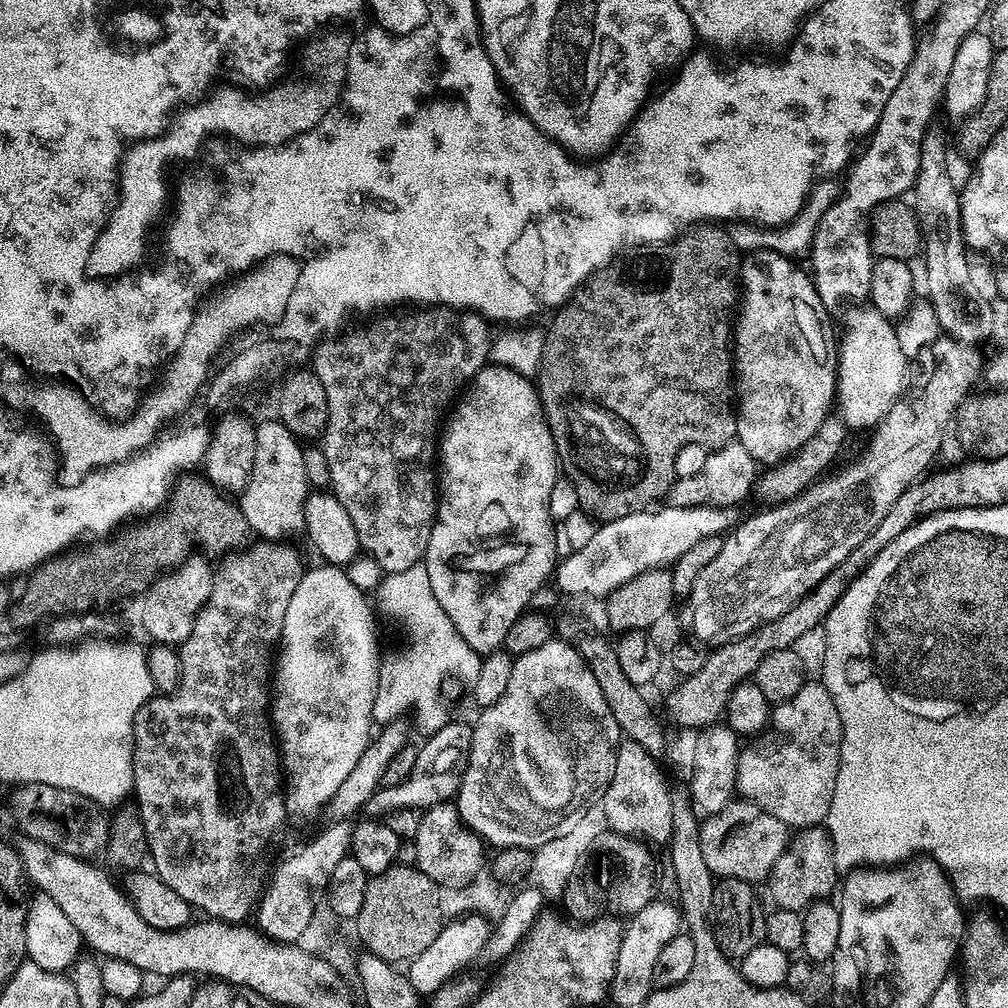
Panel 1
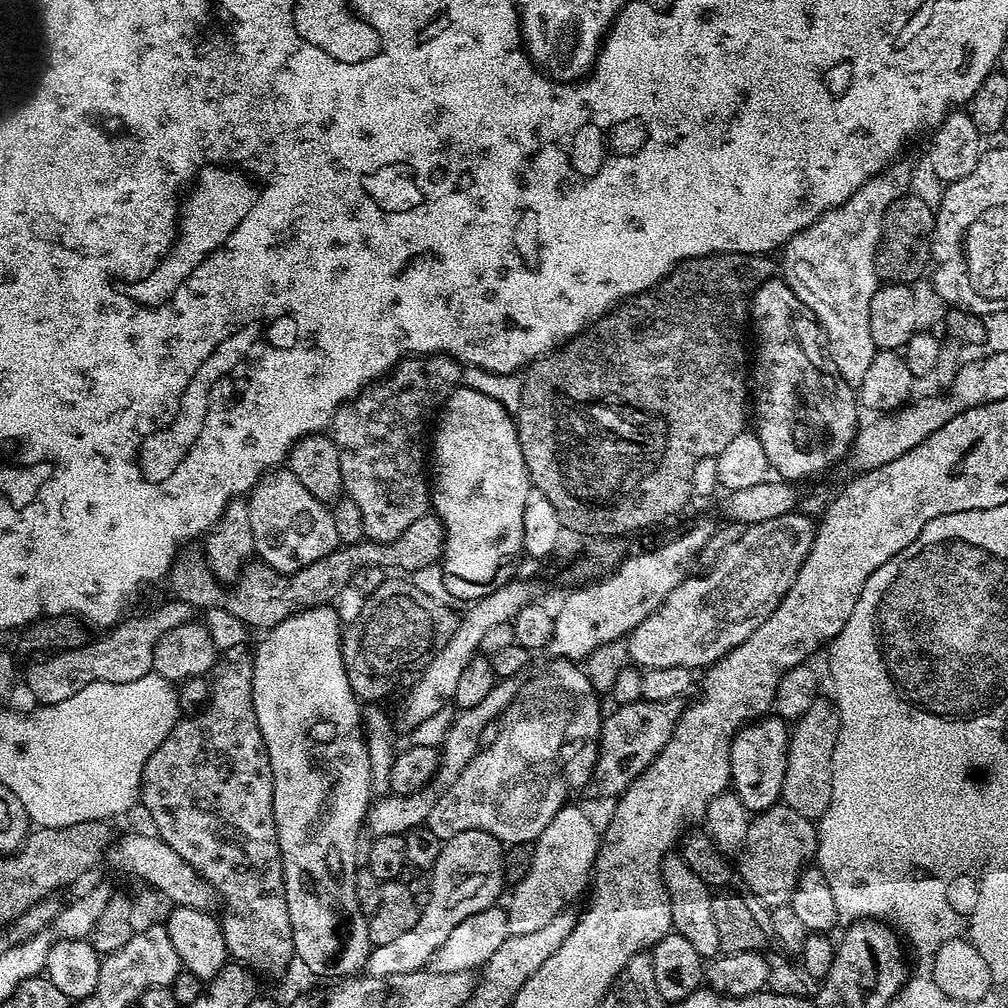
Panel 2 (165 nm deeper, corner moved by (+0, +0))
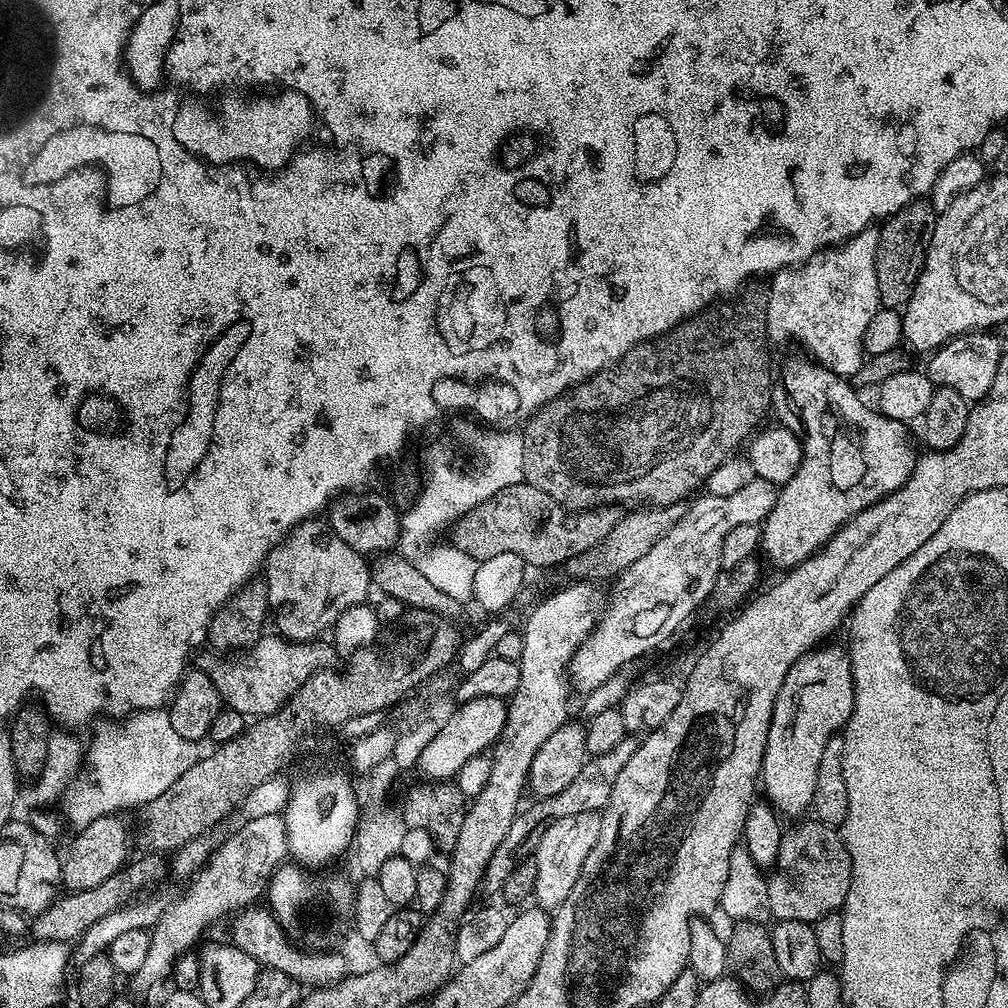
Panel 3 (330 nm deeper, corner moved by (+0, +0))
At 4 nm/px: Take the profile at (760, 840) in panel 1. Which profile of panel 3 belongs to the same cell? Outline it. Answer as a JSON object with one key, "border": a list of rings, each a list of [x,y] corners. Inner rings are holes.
{"border":[[[804,818],[797,824],[800,824],[797,828],[789,832],[787,829],[781,835],[776,866],[767,877],[770,914],[773,921],[813,925],[823,916],[843,909],[852,877],[850,854],[835,827],[822,824],[815,818]]]}

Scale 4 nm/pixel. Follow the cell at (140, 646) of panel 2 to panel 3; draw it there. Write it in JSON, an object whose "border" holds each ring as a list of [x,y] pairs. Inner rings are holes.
{"border":[[[279,634],[268,635],[261,635],[250,649],[250,655],[252,655],[252,676],[242,676],[246,672],[242,666],[222,666],[216,662],[208,668],[209,676],[221,696],[221,701],[227,707],[229,705],[234,711],[244,716],[252,716],[251,718],[269,716],[269,714],[277,712],[281,705],[287,703],[289,697],[298,691],[314,673],[335,667],[337,658],[340,658],[340,654],[334,644],[326,638],[291,641]]]}

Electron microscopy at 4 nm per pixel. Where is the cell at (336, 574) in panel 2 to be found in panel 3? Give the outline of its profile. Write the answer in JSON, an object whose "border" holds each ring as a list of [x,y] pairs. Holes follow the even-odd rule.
{"border":[[[530,483],[515,484],[498,490],[486,502],[474,506],[474,510],[463,513],[456,524],[455,543],[470,554],[477,562],[486,558],[494,558],[494,554],[518,554],[525,565],[536,568],[556,568],[559,564],[567,565],[576,559],[578,554],[598,546],[614,530],[620,521],[622,512],[619,507],[605,506],[603,508],[586,508],[583,510],[565,510],[550,494],[542,494],[538,486]]]}

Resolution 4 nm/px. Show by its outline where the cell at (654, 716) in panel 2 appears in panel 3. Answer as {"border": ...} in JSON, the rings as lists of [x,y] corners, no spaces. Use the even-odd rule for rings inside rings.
{"border":[[[626,738],[622,742],[618,742],[618,746],[614,746],[614,750],[592,756],[586,760],[582,770],[574,778],[574,782],[571,782],[566,789],[552,797],[537,799],[534,802],[536,804],[530,805],[528,809],[525,807],[523,810],[517,811],[514,822],[510,822],[510,830],[506,830],[506,838],[502,838],[502,842],[498,842],[498,850],[494,850],[494,854],[490,854],[490,862],[484,871],[483,891],[499,893],[500,887],[506,882],[506,874],[510,874],[510,870],[514,870],[514,866],[518,866],[535,853],[537,840],[540,839],[541,833],[556,819],[566,818],[567,815],[579,814],[583,811],[599,813],[603,810],[608,805],[614,778],[618,778],[618,774],[622,774],[622,766],[626,766],[626,762],[630,762],[636,745],[635,739]]]}

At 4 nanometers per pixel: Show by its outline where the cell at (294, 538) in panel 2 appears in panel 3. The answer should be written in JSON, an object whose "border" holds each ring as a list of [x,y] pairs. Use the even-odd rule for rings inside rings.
{"border":[[[309,518],[270,549],[268,559],[262,565],[262,579],[268,585],[268,610],[271,623],[276,623],[275,631],[287,640],[309,641],[323,637],[348,607],[369,599],[370,564],[365,557],[346,546],[346,542],[342,542],[342,538],[338,538],[338,534],[334,534],[332,527],[323,519]]]}

